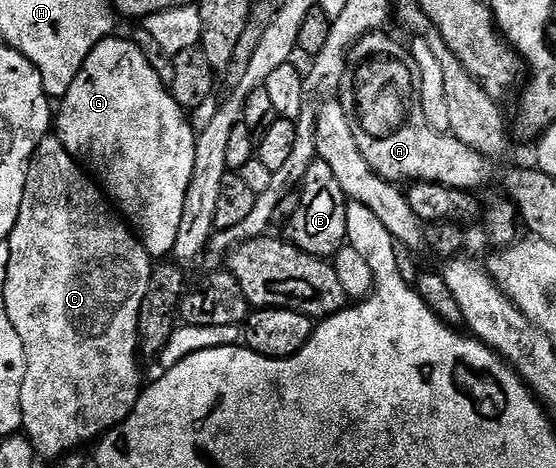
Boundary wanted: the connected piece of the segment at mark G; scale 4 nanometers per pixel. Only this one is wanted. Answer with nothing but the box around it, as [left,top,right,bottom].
[54,34,197,258]

